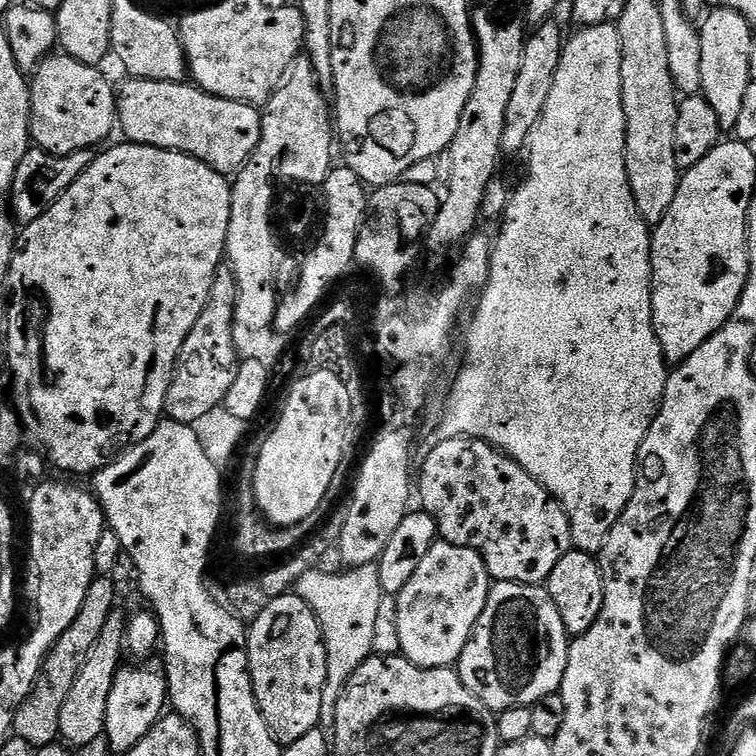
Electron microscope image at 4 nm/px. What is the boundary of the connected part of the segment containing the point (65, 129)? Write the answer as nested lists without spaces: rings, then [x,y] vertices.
[[[49,54],[31,73],[30,87],[32,142],[41,152],[49,152],[52,156],[69,156],[75,152],[96,150],[105,143],[103,140],[111,134],[112,128],[114,132],[117,127],[118,92],[102,76],[97,65],[78,62],[75,56]]]

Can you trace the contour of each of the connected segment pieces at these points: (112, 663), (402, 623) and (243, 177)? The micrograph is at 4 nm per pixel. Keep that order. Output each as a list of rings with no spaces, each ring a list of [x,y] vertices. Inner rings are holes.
[[[120,610],[112,612],[106,620],[106,625],[102,626],[98,640],[91,648],[90,654],[85,657],[79,677],[75,679],[65,702],[62,704],[62,710],[59,711],[59,737],[69,747],[80,747],[90,742],[91,739],[103,735],[108,696],[110,696],[115,676],[121,669],[122,654],[124,655],[126,650],[128,618],[122,612]]]
[[[437,539],[430,546],[426,558],[418,565],[418,570],[410,577],[410,582],[397,595],[398,637],[402,655],[419,668],[451,668],[466,650],[466,642],[472,637],[482,610],[486,610],[490,577],[482,558],[473,548],[454,546],[450,542]]]
[[[300,58],[296,63],[288,69],[286,79],[281,83],[280,87],[273,92],[267,104],[263,105],[260,121],[262,122],[262,134],[258,146],[254,150],[254,154],[250,157],[244,167],[235,173],[234,183],[232,184],[232,209],[230,210],[230,230],[228,231],[228,246],[226,249],[226,264],[232,269],[232,277],[236,279],[236,322],[241,329],[249,328],[249,333],[256,333],[264,329],[273,327],[273,320],[276,314],[276,306],[278,303],[278,291],[276,292],[276,252],[278,253],[278,245],[276,243],[276,234],[272,231],[272,209],[274,207],[274,196],[272,200],[272,187],[275,186],[276,180],[288,180],[292,184],[314,184],[323,185],[324,179],[334,167],[332,161],[332,144],[334,148],[334,116],[330,111],[330,104],[324,101],[325,93],[322,91],[317,79],[316,71],[312,68],[311,59]]]

